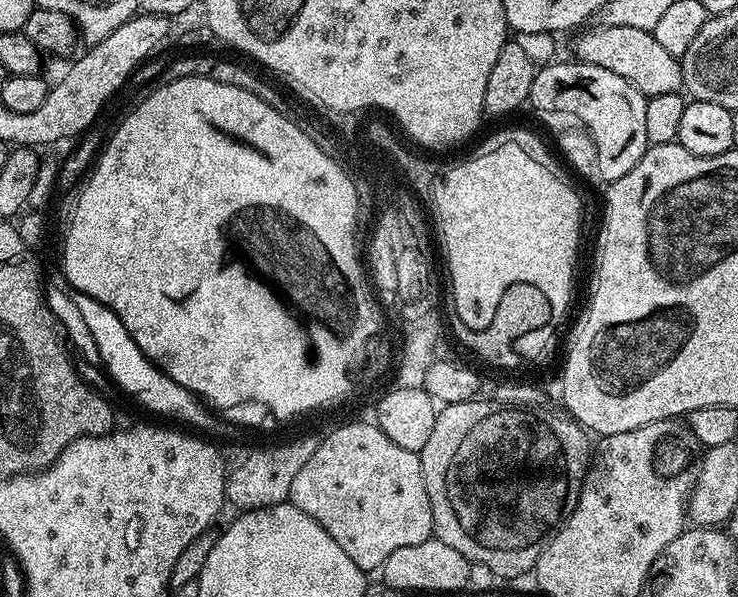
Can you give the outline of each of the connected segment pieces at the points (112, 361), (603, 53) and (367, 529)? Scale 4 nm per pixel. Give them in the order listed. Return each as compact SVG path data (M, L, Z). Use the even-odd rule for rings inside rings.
M69 287L67 291L68 300L76 307L76 312L80 315L80 320L84 323L84 328L88 331L88 336L92 339L92 344L96 347L105 370L112 375L113 382L126 395L133 396L146 411L153 412L156 416L165 416L168 420L181 420L184 424L193 424L194 427L201 428L201 430L196 429L201 433L215 430L216 422L218 423L217 417L212 412L213 417L207 412L209 409L202 403L201 397L195 392L178 386L161 368L157 368L152 361L148 360L146 354L138 350L134 338L130 338L130 330L122 326L122 318L118 318L114 310L102 306L102 302L90 298L85 292L79 292L77 288Z
M599 26L589 32L581 31L576 40L575 59L581 64L602 66L602 70L610 70L610 74L618 74L618 78L626 78L645 98L658 94L680 92L683 82L680 60L669 54L646 30L634 30L634 26Z
M375 423L343 424L337 434L320 448L295 484L295 499L291 502L302 510L350 558L365 570L383 569L386 558L402 546L418 546L418 542L433 539L430 498L420 469L420 457L402 450L398 442L390 442Z

